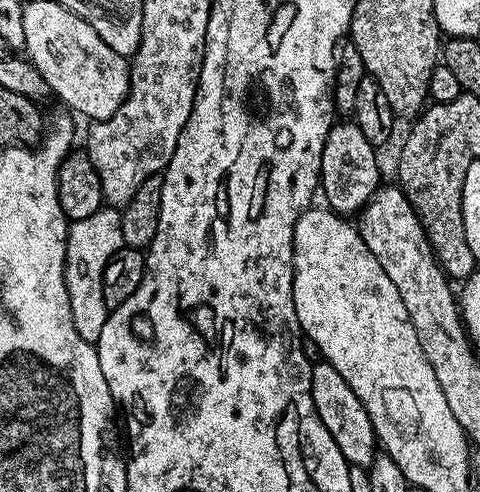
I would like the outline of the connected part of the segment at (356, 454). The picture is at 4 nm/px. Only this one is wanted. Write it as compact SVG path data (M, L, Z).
M326 360L312 365L311 395L317 408L317 416L321 424L325 424L329 436L333 436L337 448L341 448L341 456L345 456L347 463L352 466L370 467L377 453L377 439L369 420L369 412L365 412L361 400L357 400L353 388L345 384L341 372L337 372L337 368L333 368Z

